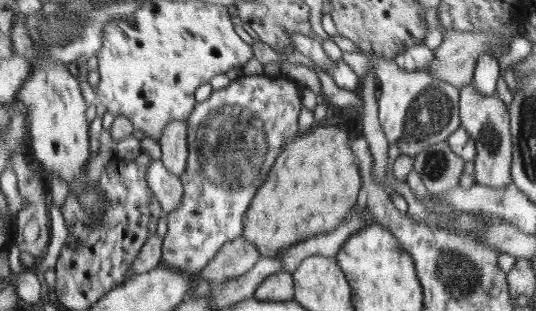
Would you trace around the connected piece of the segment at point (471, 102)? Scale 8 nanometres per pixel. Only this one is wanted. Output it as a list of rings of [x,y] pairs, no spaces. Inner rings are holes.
[[[471,80],[470,85],[459,90],[458,106],[461,125],[474,140],[477,150],[474,160],[475,178],[477,184],[495,189],[504,188],[513,182],[510,176],[513,150],[509,112],[502,99],[497,96],[481,96],[472,84]]]

